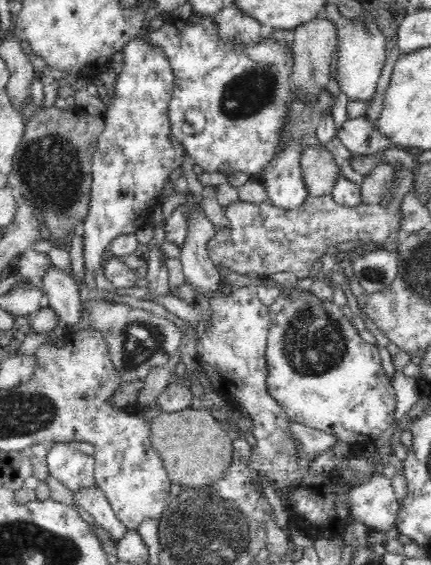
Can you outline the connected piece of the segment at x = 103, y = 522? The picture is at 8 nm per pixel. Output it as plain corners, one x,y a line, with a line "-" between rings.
97,485
76,491
73,493
73,499
77,504
82,505
85,511
88,511
97,525
106,530
111,541
117,543
125,535
128,527
117,519
107,496

